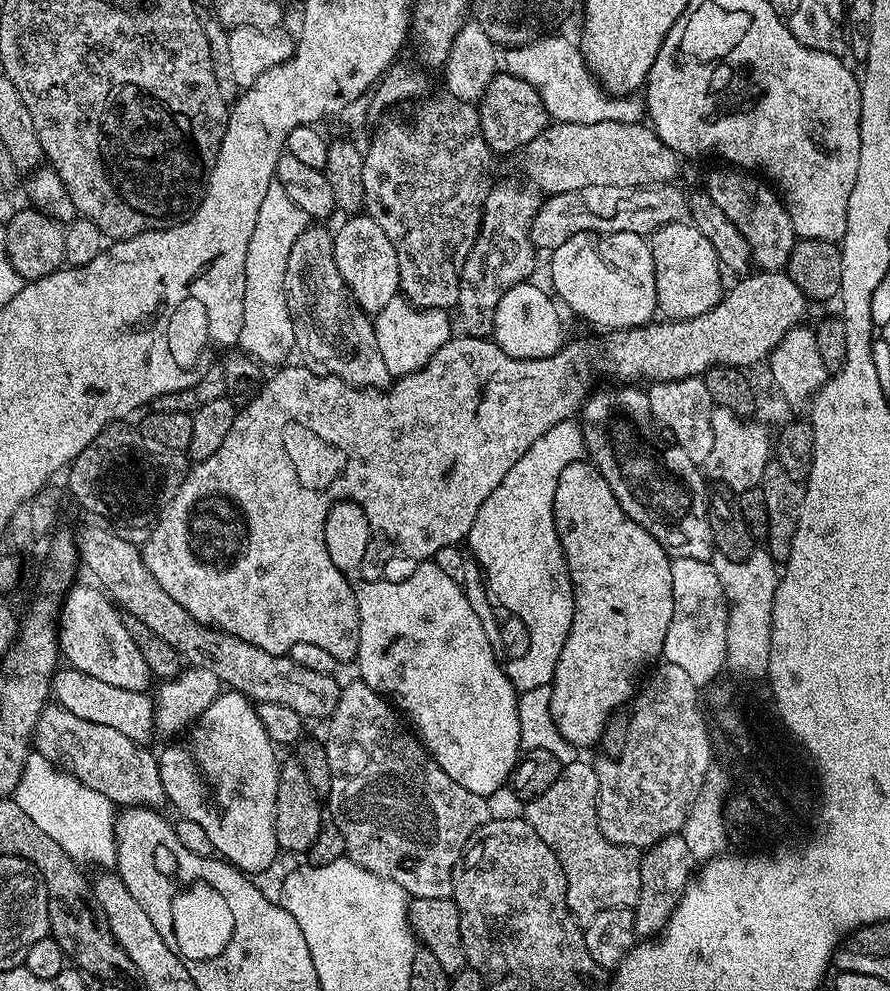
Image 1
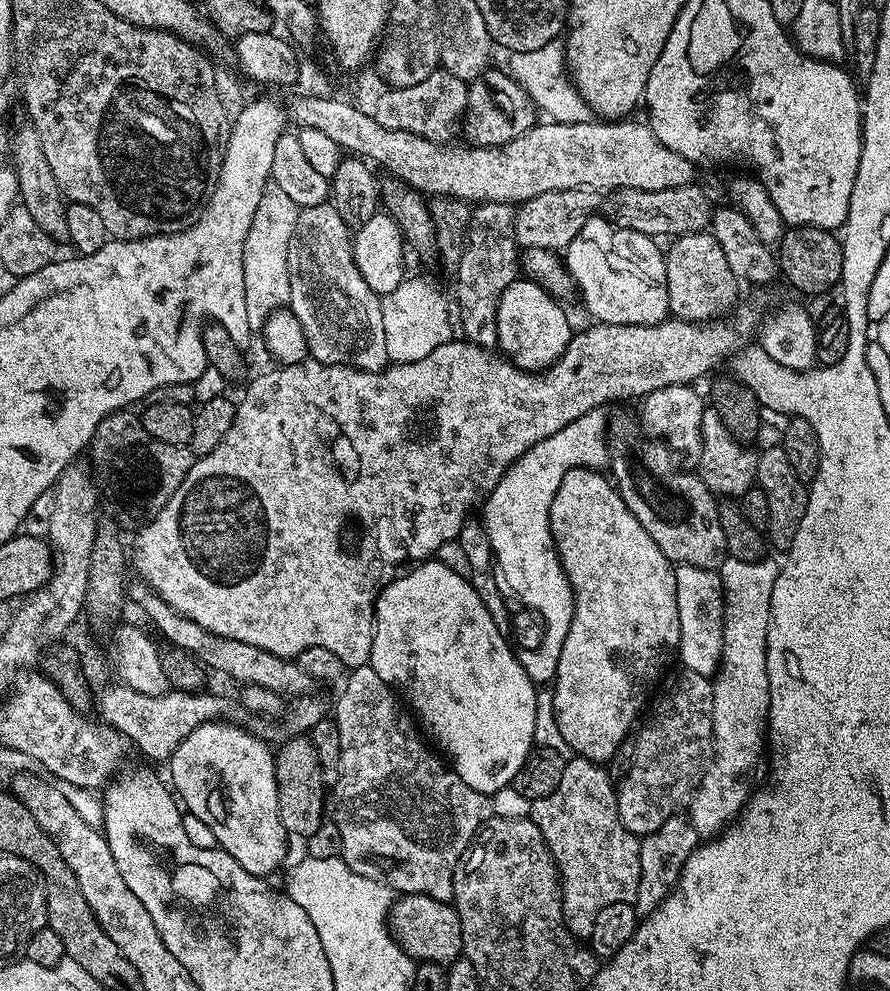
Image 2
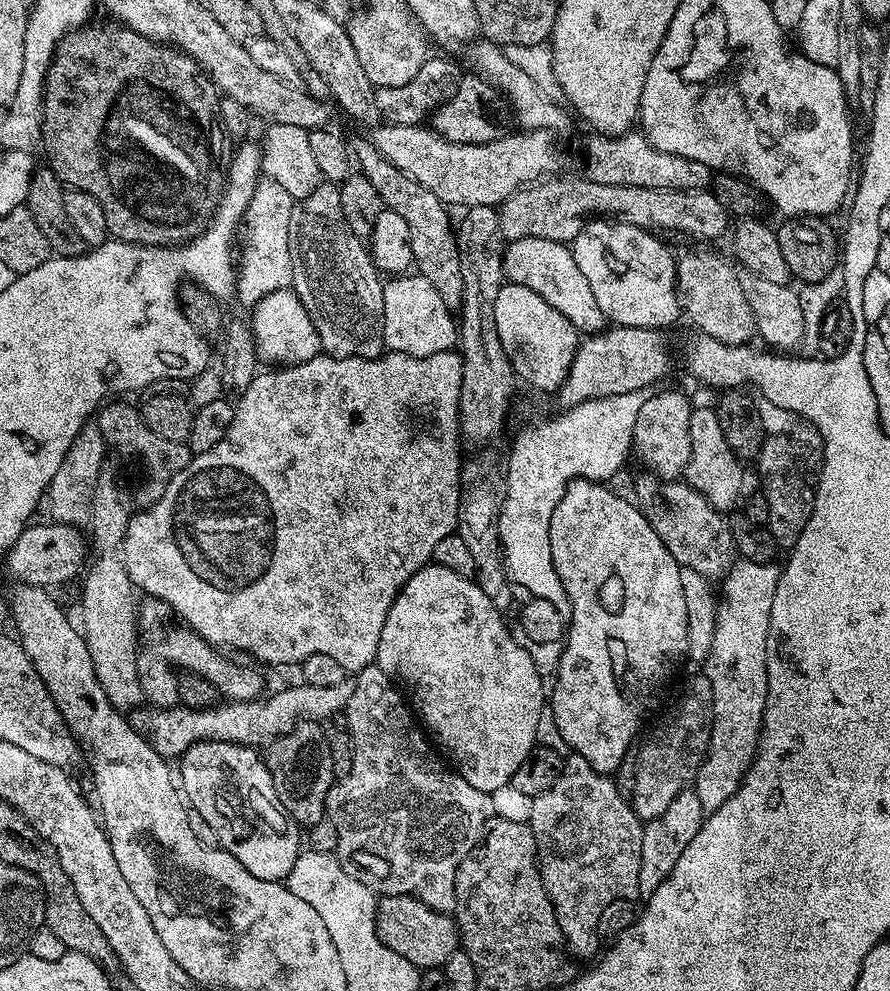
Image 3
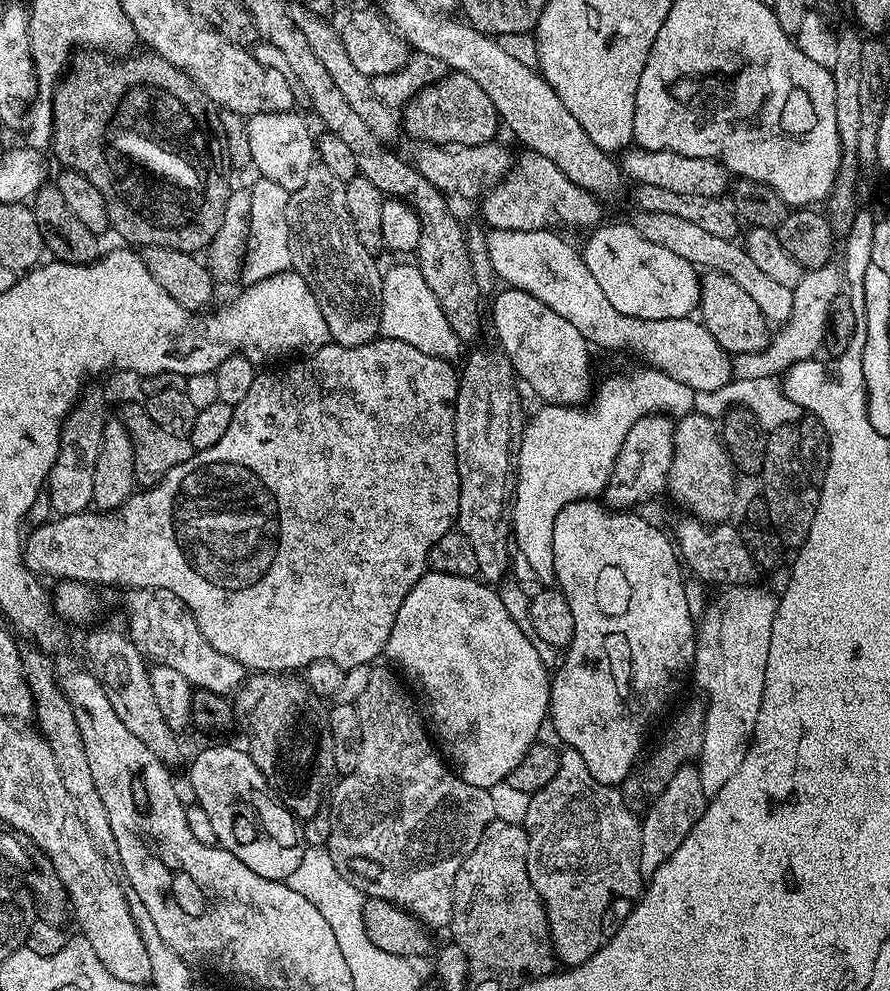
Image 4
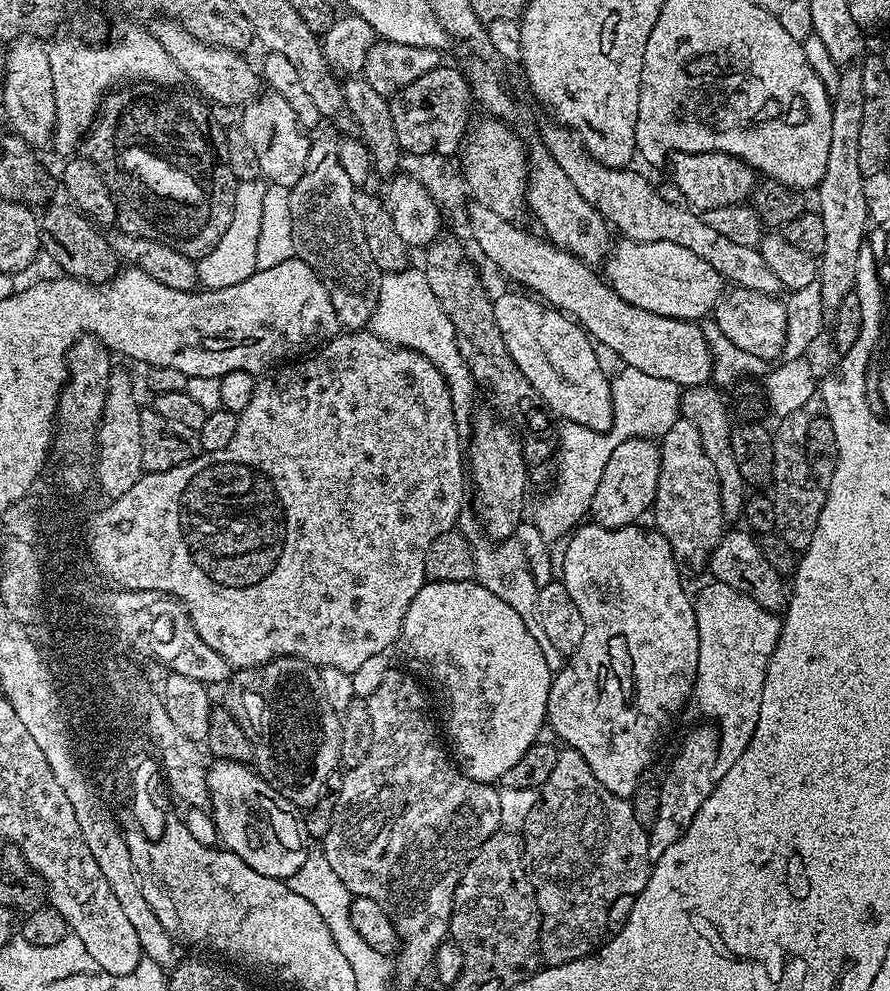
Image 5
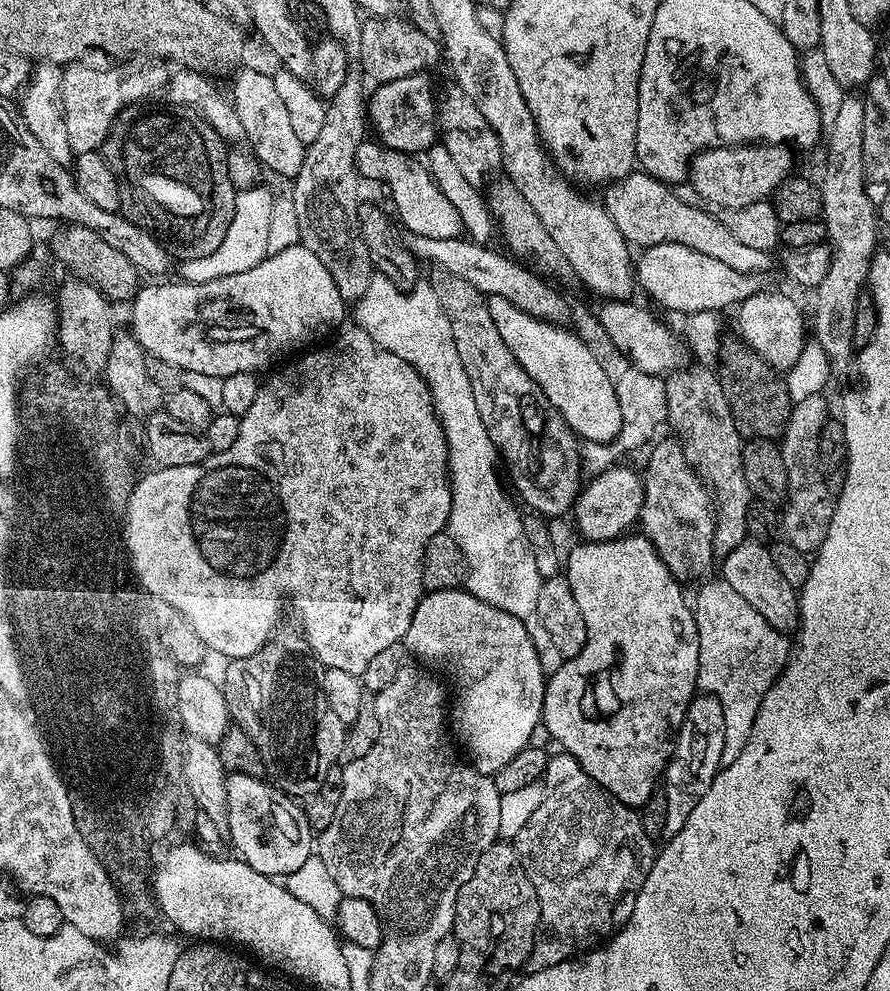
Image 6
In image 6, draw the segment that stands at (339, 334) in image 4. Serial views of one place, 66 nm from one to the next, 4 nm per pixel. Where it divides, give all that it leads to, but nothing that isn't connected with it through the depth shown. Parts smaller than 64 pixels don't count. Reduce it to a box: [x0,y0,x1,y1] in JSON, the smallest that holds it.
[290,71,374,302]

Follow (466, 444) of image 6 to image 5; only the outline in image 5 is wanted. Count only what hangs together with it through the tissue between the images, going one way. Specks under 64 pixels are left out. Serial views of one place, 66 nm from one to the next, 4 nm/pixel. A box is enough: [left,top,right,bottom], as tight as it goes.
[370,266,566,674]

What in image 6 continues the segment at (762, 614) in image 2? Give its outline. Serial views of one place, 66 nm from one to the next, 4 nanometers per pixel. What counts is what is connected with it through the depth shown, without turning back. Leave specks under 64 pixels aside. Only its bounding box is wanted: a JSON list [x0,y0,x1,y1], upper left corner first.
[694,578,790,765]

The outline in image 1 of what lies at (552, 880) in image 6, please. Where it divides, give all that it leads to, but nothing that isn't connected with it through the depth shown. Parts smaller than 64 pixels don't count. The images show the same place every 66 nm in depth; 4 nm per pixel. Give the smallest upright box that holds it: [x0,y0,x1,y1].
[523,758,641,922]

